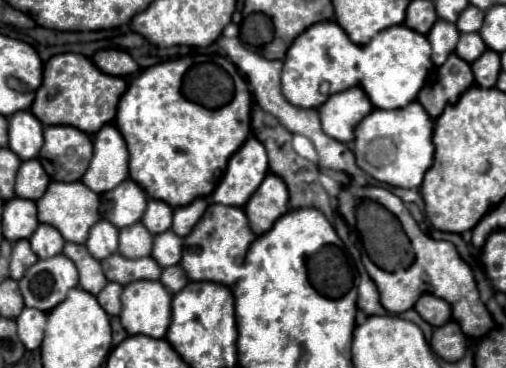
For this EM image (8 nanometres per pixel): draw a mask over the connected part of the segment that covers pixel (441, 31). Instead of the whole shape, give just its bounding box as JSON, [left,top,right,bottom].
[426,19,460,67]

